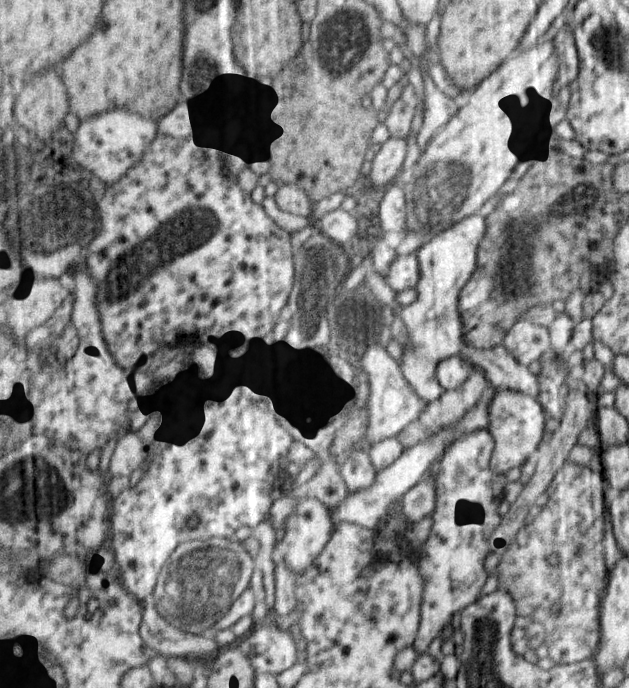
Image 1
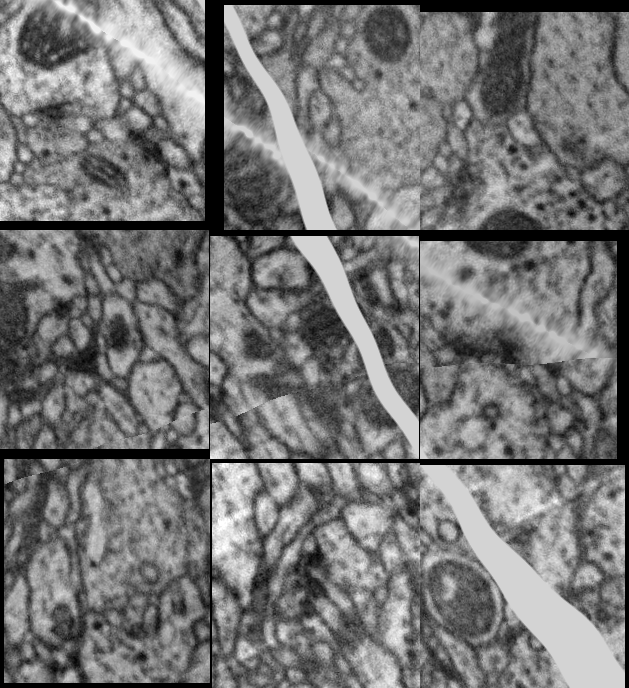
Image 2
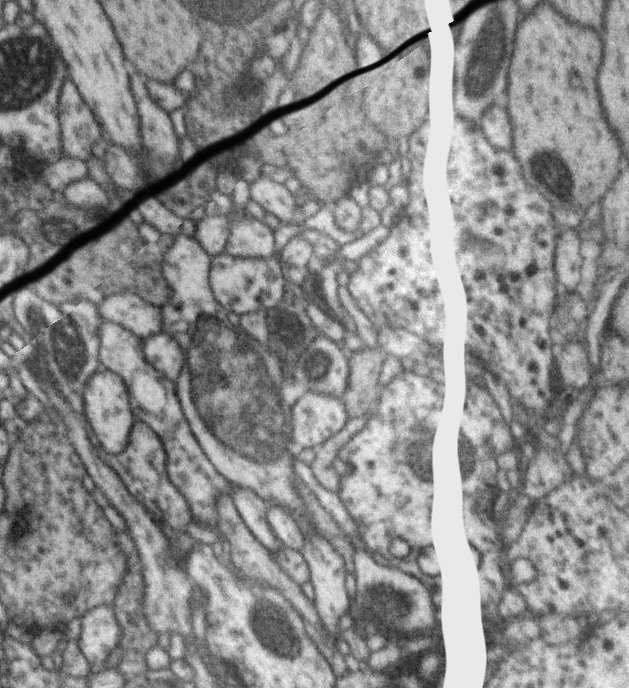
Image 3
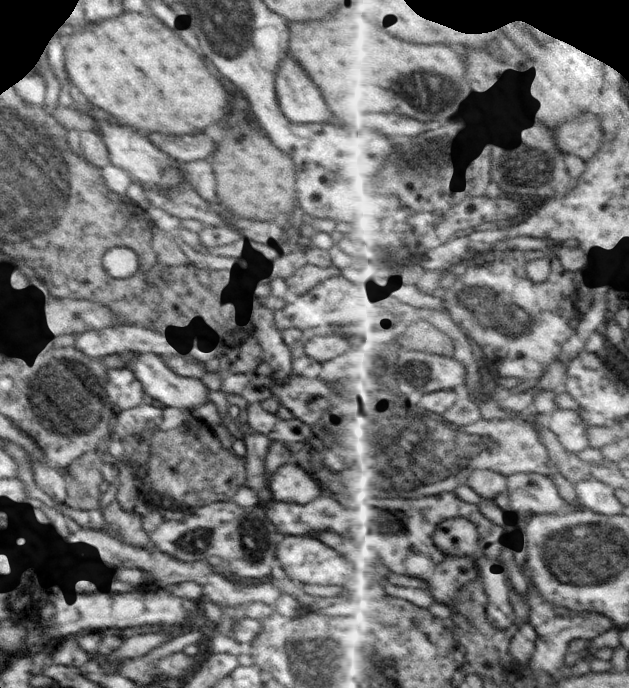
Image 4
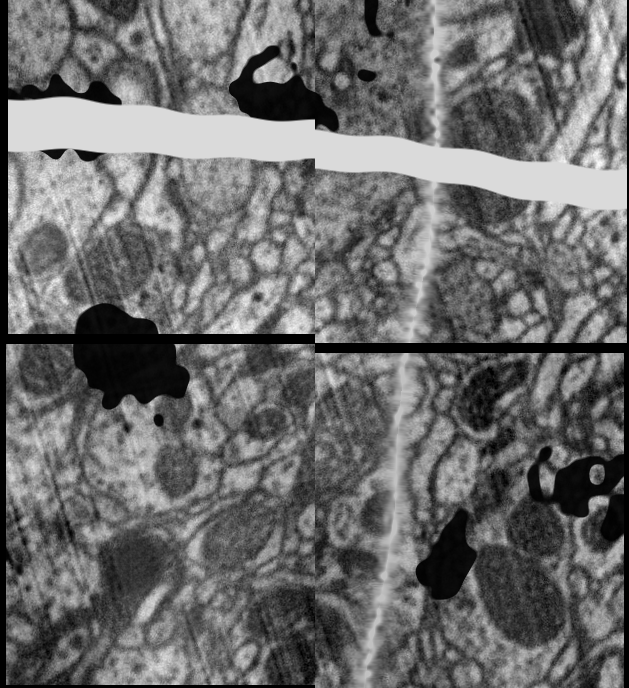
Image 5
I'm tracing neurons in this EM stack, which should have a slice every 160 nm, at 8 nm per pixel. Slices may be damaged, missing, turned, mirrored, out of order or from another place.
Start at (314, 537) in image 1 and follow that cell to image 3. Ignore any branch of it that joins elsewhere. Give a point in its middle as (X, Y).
(283, 526)

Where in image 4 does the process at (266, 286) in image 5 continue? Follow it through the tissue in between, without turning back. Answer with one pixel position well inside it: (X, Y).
(336, 301)

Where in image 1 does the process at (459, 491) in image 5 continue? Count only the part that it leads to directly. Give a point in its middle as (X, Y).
(516, 421)

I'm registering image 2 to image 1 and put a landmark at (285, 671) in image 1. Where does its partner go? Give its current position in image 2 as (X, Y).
(376, 673)

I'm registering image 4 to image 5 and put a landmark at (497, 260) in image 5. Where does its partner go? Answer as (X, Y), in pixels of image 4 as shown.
(135, 456)

